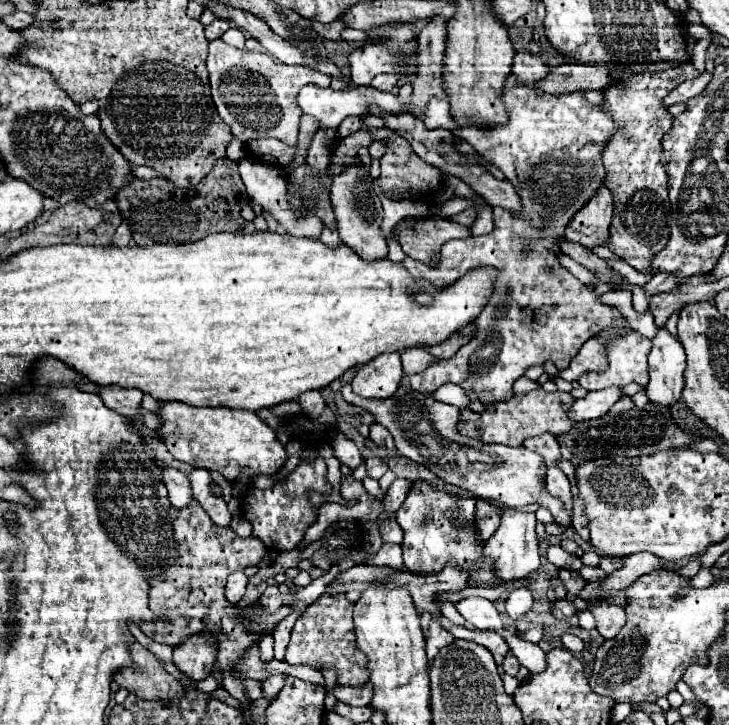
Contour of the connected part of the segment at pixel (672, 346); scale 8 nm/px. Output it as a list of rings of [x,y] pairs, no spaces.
[[[666,326],[658,328],[656,336],[652,338],[652,348],[648,354],[648,370],[650,370],[650,384],[646,386],[646,394],[650,402],[670,406],[682,394],[684,386],[684,372],[686,366],[686,352],[676,336],[672,336]]]

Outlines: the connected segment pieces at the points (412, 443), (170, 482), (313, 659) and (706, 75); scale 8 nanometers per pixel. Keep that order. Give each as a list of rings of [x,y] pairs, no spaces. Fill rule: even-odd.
[[[344,384],[342,396],[346,402],[368,410],[374,416],[374,422],[382,424],[392,434],[394,444],[402,456],[426,466],[440,480],[464,488],[480,498],[496,500],[504,506],[546,506],[552,512],[554,520],[566,526],[566,518],[570,516],[562,510],[558,498],[552,498],[546,490],[540,488],[540,478],[546,474],[546,466],[540,454],[534,454],[522,446],[496,446],[462,436],[458,432],[460,410],[456,406],[436,400],[432,392],[412,392],[412,396],[392,396],[386,400],[378,400],[356,396],[352,392],[352,386]]]
[[[164,466],[164,482],[168,488],[168,496],[170,496],[170,504],[178,510],[190,506],[194,502],[194,494],[192,494],[192,486],[190,480],[186,478],[186,474],[174,470],[174,468],[166,468]]]
[[[324,594],[314,604],[310,604],[292,630],[284,660],[292,666],[304,664],[314,670],[332,666],[336,670],[336,682],[340,686],[362,688],[366,684],[366,670],[362,670],[362,662],[366,662],[366,658],[362,658],[362,654],[358,654],[358,648],[354,646],[352,602],[348,602],[344,594]]]
[[[702,72],[702,74],[700,74],[698,78],[694,78],[694,80],[684,80],[684,82],[678,84],[678,86],[672,90],[672,94],[666,98],[666,106],[672,106],[672,104],[676,104],[676,102],[694,98],[696,94],[700,94],[700,92],[708,86],[710,80],[712,80],[712,74],[710,74],[710,72]]]

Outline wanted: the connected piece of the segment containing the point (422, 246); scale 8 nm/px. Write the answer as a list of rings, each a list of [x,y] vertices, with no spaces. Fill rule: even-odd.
[[[424,218],[418,222],[418,230],[396,230],[394,240],[400,242],[406,256],[424,262],[432,268],[440,264],[440,246],[454,238],[470,238],[472,232],[466,226],[454,224],[446,218]]]

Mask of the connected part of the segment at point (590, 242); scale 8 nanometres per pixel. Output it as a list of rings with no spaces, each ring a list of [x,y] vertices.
[[[604,184],[574,214],[574,218],[568,222],[564,230],[564,236],[570,238],[572,242],[582,244],[584,248],[592,248],[596,244],[606,246],[610,220],[612,220],[612,194]]]

